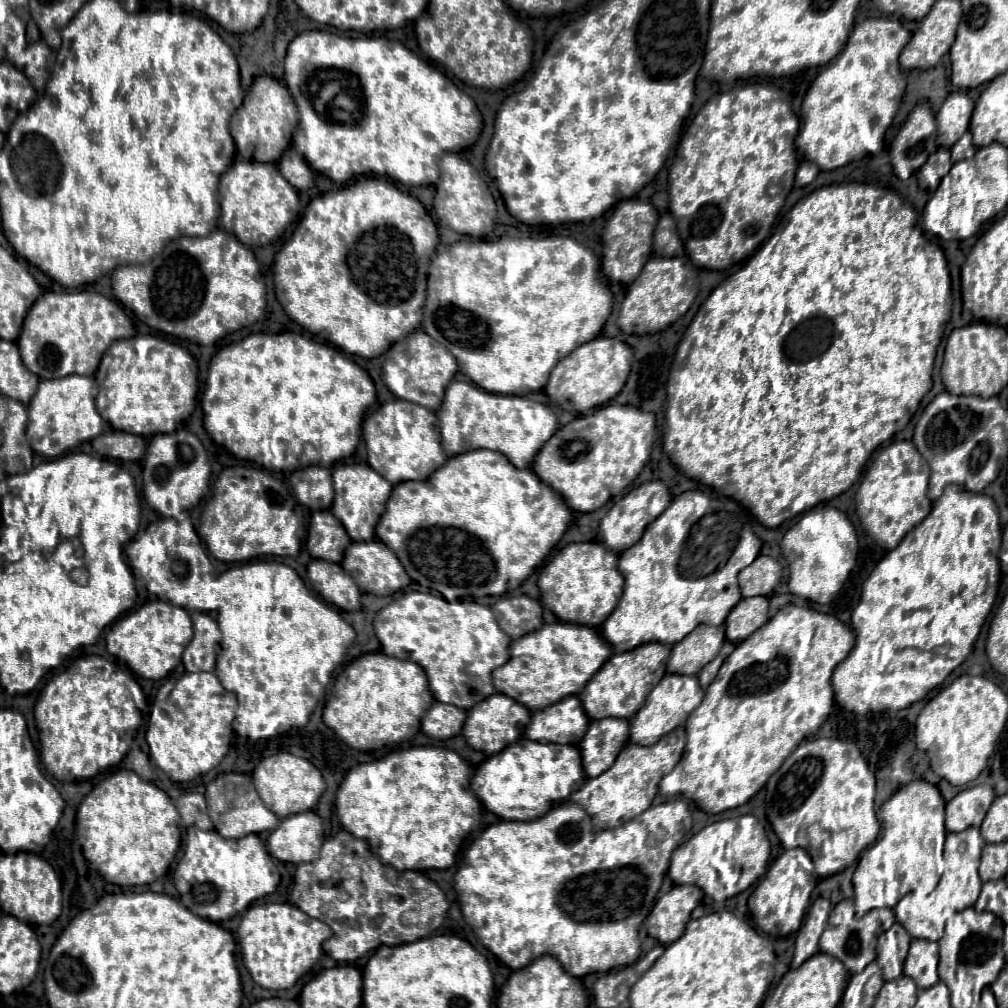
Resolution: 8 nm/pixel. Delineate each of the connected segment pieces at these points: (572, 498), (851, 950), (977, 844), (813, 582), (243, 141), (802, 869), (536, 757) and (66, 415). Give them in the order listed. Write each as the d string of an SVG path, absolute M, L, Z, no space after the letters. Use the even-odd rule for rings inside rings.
M610 402L592 414L578 416L570 424L558 428L538 452L532 470L542 482L554 488L572 510L598 510L612 496L618 496L628 488L642 472L652 452L654 426L654 414Z
M842 900L830 914L828 928L824 930L822 940L820 940L820 952L836 956L838 960L842 960L842 964L850 972L862 972L866 968L866 964L870 964L876 958L876 936L878 936L878 932L880 932L878 910L868 912L864 918L856 918L852 900Z
M968 828L968 830L956 832L956 834L946 834L946 842L944 842L946 870L944 870L936 890L924 898L908 894L894 908L896 920L906 928L906 932L910 932L912 938L926 938L932 942L940 940L944 934L944 924L946 924L948 916L974 906L974 902L980 896L980 888L982 888L982 880L978 876L978 864L980 864L980 852L982 852L984 844L986 842L982 840L978 828Z
M816 506L806 512L786 532L780 546L782 554L790 562L790 592L816 604L828 604L840 592L844 580L856 564L858 554L858 538L854 526L846 514L830 506Z
M258 76L244 98L242 108L230 118L230 134L234 138L237 153L244 160L277 163L292 139L298 124L298 110L286 84L272 76Z
M804 848L784 850L772 862L766 876L758 882L748 900L748 909L757 927L762 928L770 936L790 936L798 932L804 912L810 904L810 894L814 890L812 870L814 864Z
M520 738L502 752L484 760L474 772L470 788L490 812L504 820L536 820L538 816L544 816L552 804L562 802L572 792L580 790L584 782L586 774L576 746L540 744Z
M72 374L54 380L42 380L36 396L28 404L26 436L32 450L46 458L56 458L62 456L66 450L72 450L82 442L96 438L102 432L102 418L96 410L96 394L98 382L90 376Z

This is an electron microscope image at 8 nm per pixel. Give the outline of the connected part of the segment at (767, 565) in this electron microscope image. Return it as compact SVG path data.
M758 556L748 568L738 574L738 584L744 598L770 596L780 582L782 566L770 556Z

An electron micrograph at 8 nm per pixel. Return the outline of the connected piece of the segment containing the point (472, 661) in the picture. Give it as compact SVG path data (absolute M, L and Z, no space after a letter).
M405 592L400 595L400 597L397 596L396 600L394 599L390 606L386 606L384 610L380 610L380 612L376 614L376 618L374 618L374 632L376 632L376 636L378 636L380 644L382 644L382 652L384 652L384 654L394 656L394 658L408 658L408 660L420 664L420 666L426 670L428 682L430 682L430 690L432 690L432 694L434 694L436 700L440 700L440 702L444 702L444 704L454 704L454 706L458 706L458 708L462 708L462 710L470 710L474 704L478 704L478 702L484 700L486 696L492 696L492 694L494 694L494 686L492 686L492 676L490 676L490 674L492 674L494 668L502 666L502 664L510 658L508 646L510 646L512 640L518 639L510 638L508 634L504 634L504 632L500 630L496 618L494 618L492 606L494 606L494 604L484 606L475 601L454 600L448 602L441 595L422 592Z

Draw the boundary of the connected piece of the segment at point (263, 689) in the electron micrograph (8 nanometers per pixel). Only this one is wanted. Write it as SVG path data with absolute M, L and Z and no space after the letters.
M252 560L216 575L210 561L210 574L210 590L222 600L218 610L210 610L217 612L217 623L222 632L216 656L216 676L226 690L238 696L238 716L232 722L234 732L250 740L260 740L306 726L332 678L332 672L356 638L354 628L336 608L312 594L300 576L286 564L274 560Z

